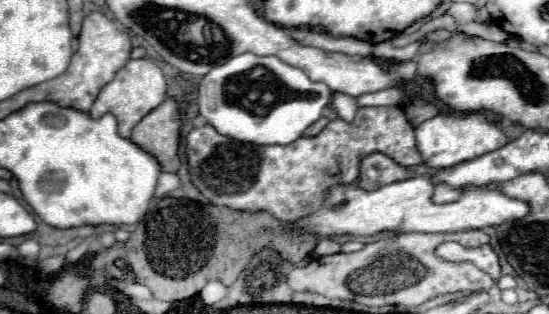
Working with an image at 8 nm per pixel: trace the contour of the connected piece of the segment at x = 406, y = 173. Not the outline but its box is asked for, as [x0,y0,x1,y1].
[361,153,413,187]

